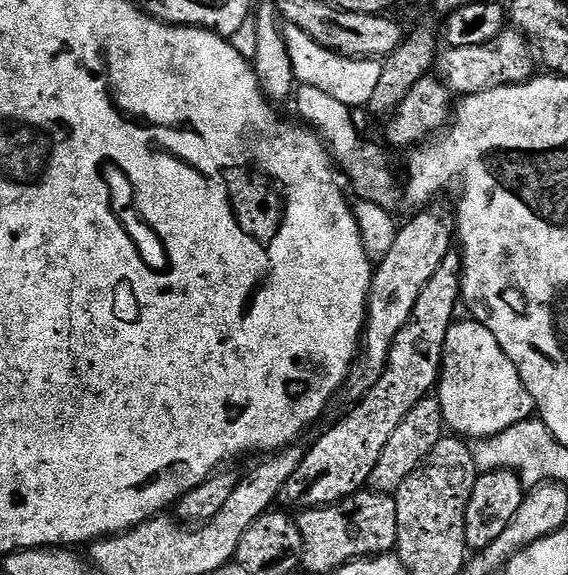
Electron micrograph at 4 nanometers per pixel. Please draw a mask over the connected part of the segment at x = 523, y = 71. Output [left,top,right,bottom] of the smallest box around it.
[434,31,537,95]

